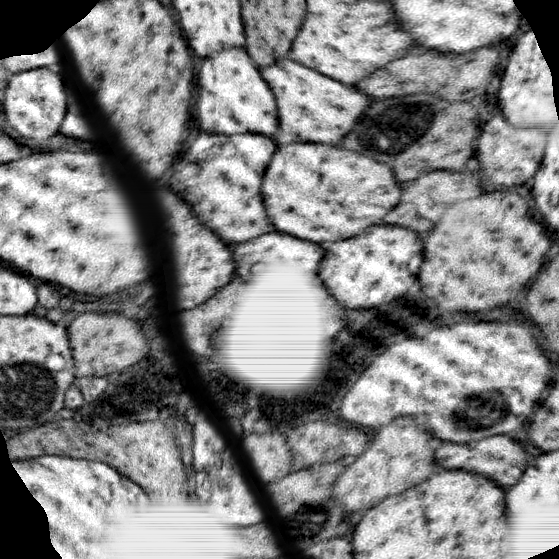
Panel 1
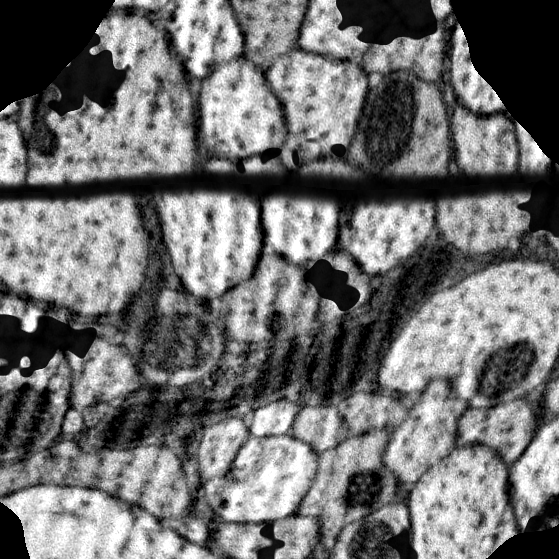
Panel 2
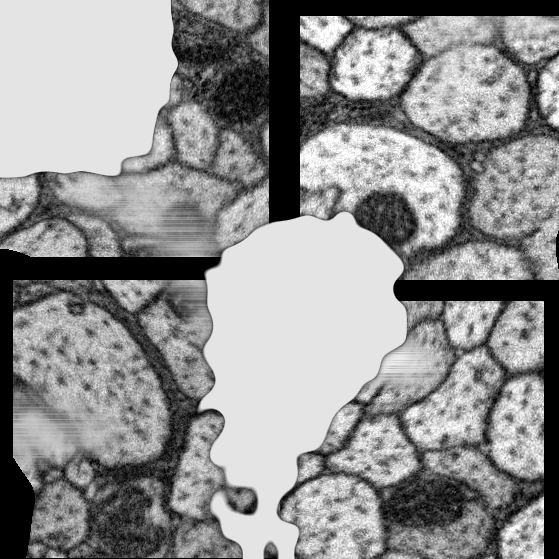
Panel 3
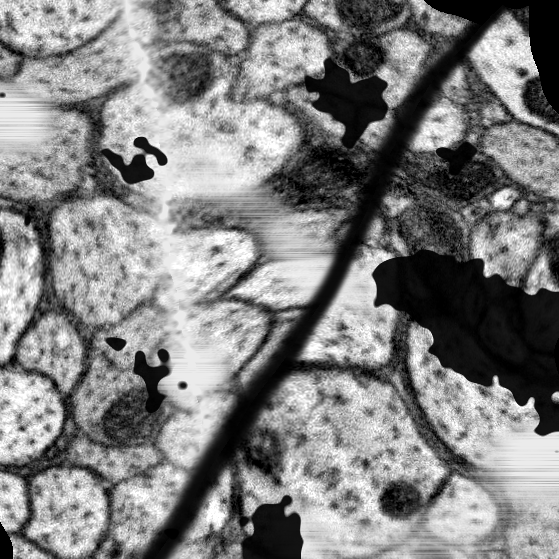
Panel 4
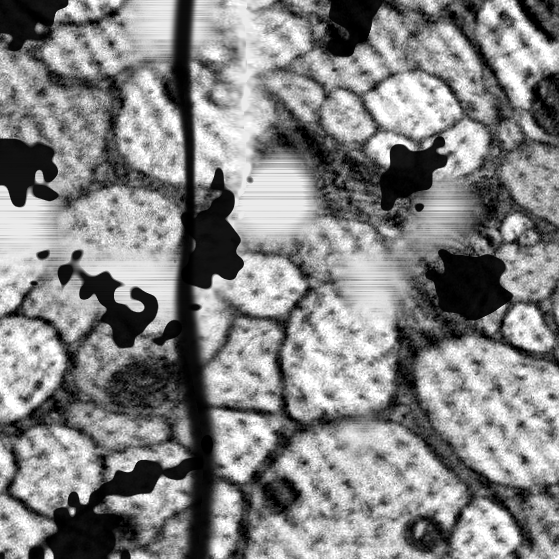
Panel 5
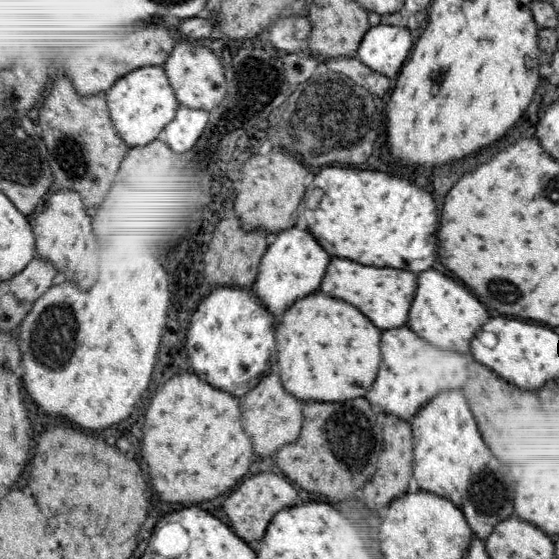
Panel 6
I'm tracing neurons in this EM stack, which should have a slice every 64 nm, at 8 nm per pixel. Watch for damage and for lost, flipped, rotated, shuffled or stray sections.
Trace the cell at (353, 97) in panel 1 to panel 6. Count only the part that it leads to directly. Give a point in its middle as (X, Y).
(413, 367)

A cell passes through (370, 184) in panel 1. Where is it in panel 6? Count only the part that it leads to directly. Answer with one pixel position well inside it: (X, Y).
(329, 352)

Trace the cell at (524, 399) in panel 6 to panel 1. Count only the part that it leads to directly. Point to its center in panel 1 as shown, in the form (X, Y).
(271, 5)

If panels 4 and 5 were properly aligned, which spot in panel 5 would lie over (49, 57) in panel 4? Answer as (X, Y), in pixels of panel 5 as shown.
(68, 25)

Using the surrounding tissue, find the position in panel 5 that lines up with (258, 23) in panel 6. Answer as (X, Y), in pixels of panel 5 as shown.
(528, 196)

